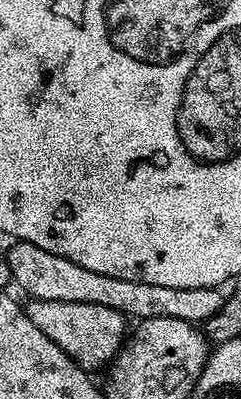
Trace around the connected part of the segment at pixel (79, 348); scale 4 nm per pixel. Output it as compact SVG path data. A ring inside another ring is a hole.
M31 299L26 302L25 312L33 327L41 331L41 335L53 339L53 343L57 343L57 347L61 347L61 351L65 351L69 359L73 359L76 365L88 371L99 368L102 370L110 366L129 329L128 318L122 313L93 303L61 303Z

